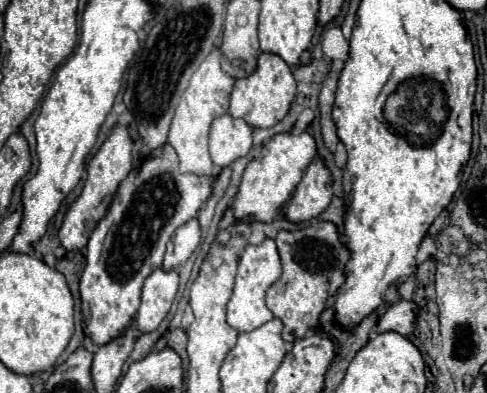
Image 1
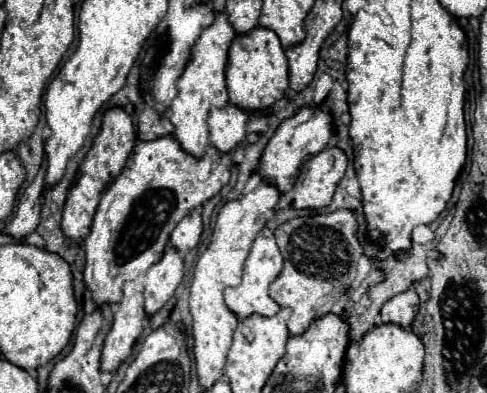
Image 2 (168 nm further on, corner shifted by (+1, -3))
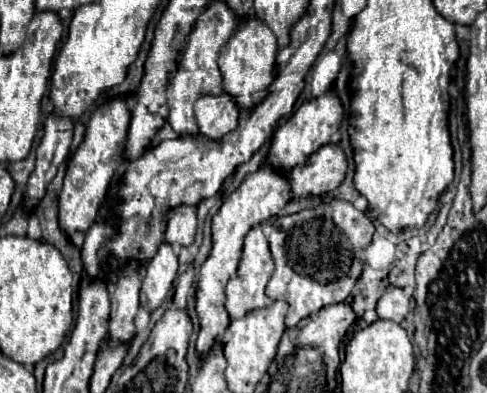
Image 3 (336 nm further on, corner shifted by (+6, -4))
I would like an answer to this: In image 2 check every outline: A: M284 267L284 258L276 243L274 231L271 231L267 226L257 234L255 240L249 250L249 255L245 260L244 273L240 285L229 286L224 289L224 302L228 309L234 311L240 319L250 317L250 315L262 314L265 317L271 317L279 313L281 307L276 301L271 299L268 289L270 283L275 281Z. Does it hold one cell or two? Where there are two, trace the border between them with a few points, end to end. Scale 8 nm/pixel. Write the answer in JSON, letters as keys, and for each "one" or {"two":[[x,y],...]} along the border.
{"A":"one"}

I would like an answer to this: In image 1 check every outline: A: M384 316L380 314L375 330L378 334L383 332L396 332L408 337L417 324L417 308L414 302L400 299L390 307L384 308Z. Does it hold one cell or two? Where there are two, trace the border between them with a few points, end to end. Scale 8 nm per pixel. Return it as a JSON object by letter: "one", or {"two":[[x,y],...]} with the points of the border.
{"A":"one"}

